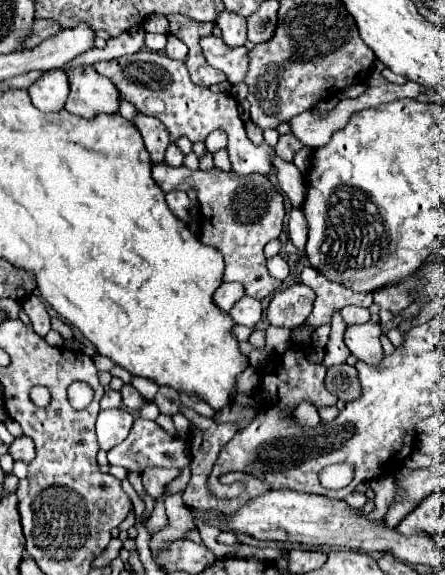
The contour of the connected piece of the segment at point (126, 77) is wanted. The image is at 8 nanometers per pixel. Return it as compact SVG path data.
M141 50L137 54L121 56L117 60L97 62L95 70L107 76L115 84L115 88L119 90L119 100L131 102L145 116L159 118L167 126L173 142L181 136L187 136L191 142L197 142L197 140L205 140L213 130L225 130L229 136L229 158L231 158L233 172L243 176L253 172L269 176L273 172L273 164L271 164L273 148L267 142L255 146L249 140L243 120L239 118L237 100L227 92L211 92L205 86L193 84L187 66L183 62L171 60L159 52Z

